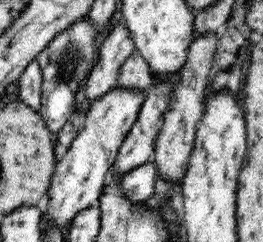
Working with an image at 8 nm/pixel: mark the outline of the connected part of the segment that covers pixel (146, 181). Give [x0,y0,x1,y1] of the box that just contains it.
[120,160,157,203]

